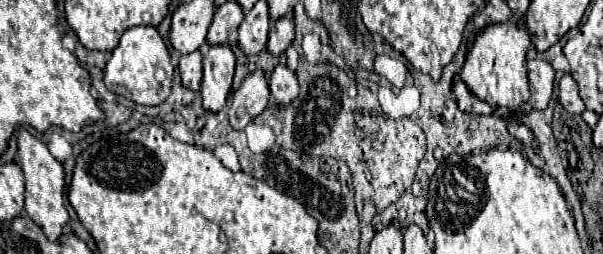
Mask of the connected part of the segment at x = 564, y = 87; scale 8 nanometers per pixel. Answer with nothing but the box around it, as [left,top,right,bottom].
[559,74,585,114]

